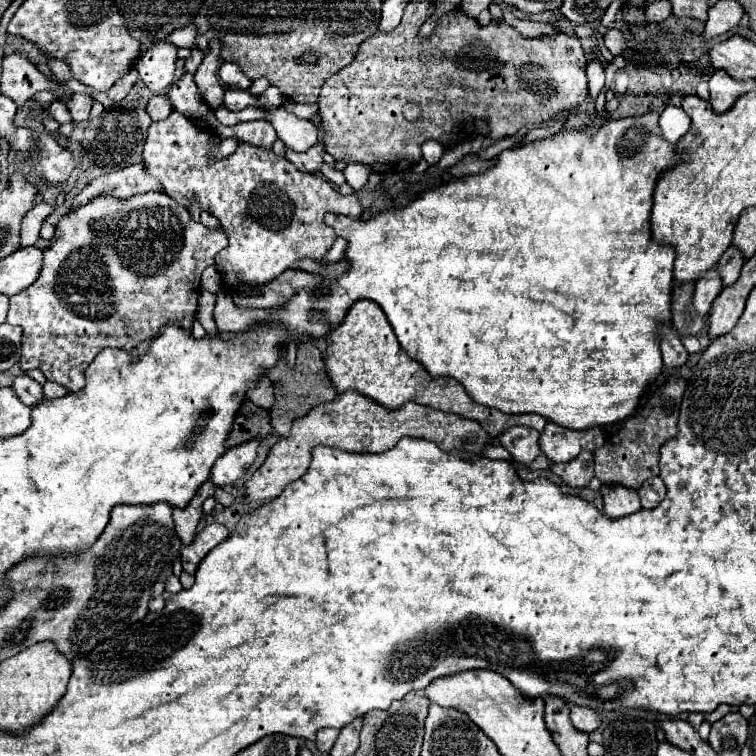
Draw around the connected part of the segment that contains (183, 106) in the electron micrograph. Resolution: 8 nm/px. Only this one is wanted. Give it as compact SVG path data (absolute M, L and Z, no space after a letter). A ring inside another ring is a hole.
M190 74L182 75L177 83L172 85L169 100L177 112L187 114L191 118L205 118L209 114L209 108L203 104Z

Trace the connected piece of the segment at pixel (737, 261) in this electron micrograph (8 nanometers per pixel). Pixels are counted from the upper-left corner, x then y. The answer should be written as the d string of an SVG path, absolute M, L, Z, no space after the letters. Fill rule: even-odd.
M729 246L729 250L725 250L725 254L721 256L721 260L717 262L715 270L719 272L721 276L721 282L723 286L731 286L737 278L739 278L739 272L741 272L741 266L743 266L743 256L741 252L735 248L735 246Z

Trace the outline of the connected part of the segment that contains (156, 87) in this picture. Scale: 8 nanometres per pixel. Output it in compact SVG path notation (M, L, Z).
M157 42L153 44L143 58L137 62L137 72L139 78L143 80L143 84L153 90L153 92L161 92L165 86L169 86L175 78L175 60L177 60L177 46L169 44L169 42Z

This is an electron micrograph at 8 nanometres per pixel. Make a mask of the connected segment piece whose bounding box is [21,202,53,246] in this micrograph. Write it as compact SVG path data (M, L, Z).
M47 202L35 204L21 220L21 246L33 246L39 240L39 228L45 216L51 214L51 206Z

